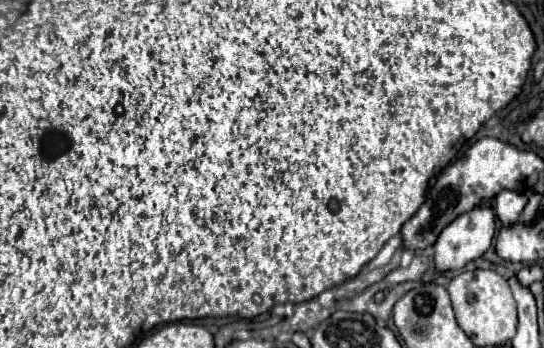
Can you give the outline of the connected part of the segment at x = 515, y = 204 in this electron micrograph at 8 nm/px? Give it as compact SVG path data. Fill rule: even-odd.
M500 192L496 196L496 208L494 214L502 226L512 226L520 220L520 214L526 206L528 198L520 192Z

